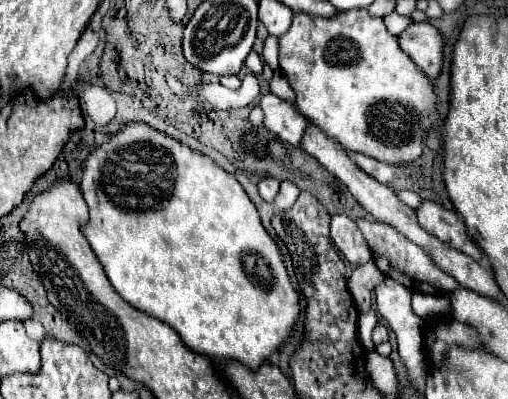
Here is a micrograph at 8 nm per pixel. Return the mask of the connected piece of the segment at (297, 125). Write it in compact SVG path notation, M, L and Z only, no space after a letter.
M273 93L263 95L259 105L265 113L265 127L277 137L281 137L281 141L293 147L301 147L301 139L309 121L295 107Z

